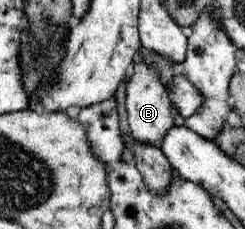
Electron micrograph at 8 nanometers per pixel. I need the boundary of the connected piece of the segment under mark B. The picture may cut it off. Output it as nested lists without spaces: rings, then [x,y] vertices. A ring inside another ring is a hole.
[[[140,51],[137,52],[137,55],[135,56],[135,59],[131,65],[130,73],[129,73],[131,79],[129,80],[129,83],[128,83],[128,86],[126,89],[125,106],[126,106],[126,110],[128,113],[128,119],[127,119],[128,125],[130,127],[130,131],[131,131],[131,135],[132,135],[133,139],[135,141],[137,141],[138,143],[151,143],[152,145],[159,145],[160,141],[162,141],[162,139],[164,139],[164,135],[166,135],[166,133],[168,133],[168,131],[170,131],[170,129],[172,129],[172,127],[174,127],[174,115],[175,115],[174,107],[170,101],[167,88],[164,86],[164,84],[162,84],[162,82],[160,82],[160,74],[150,65],[149,59],[142,60],[142,58],[140,58],[140,56],[138,56],[138,53],[140,53]]]

